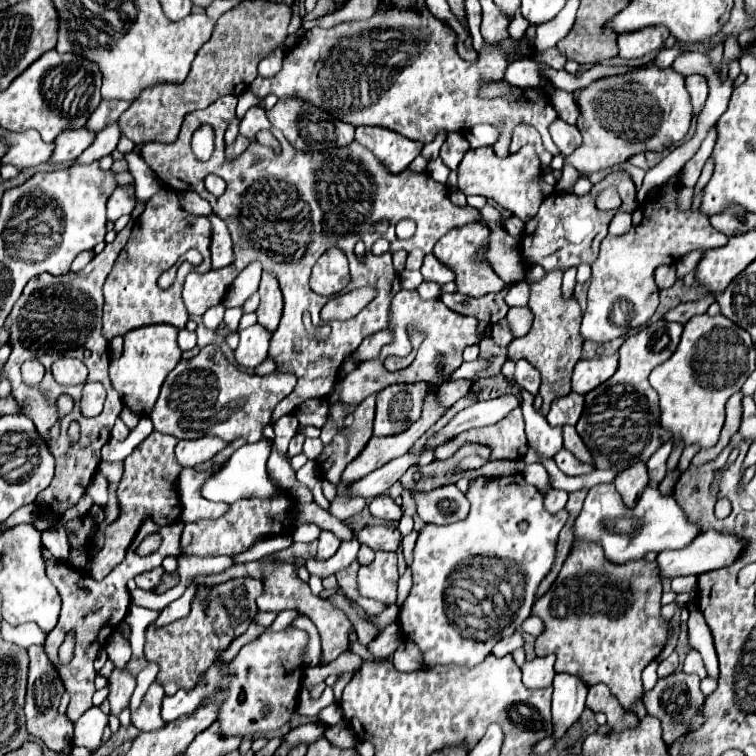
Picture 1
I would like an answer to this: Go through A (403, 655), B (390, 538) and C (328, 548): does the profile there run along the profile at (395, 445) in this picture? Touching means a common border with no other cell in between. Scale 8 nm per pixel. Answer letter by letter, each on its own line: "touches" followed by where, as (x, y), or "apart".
A: apart
B: apart
C: apart

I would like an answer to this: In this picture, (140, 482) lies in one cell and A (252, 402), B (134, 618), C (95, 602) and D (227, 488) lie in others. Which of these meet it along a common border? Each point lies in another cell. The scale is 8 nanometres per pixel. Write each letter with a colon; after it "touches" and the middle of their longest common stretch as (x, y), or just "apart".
A: touches (166, 434)
B: apart
C: touches (129, 545)
D: apart

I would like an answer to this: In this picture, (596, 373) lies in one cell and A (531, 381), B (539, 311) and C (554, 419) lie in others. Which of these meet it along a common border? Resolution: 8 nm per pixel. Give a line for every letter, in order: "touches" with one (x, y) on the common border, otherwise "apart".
A: apart
B: touches (571, 374)
C: touches (577, 392)

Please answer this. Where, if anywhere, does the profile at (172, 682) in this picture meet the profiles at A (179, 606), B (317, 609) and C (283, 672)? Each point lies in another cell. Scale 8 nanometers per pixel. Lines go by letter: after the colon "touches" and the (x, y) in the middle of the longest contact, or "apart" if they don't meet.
A: touches (184, 616)
B: touches (260, 594)
C: touches (196, 680)

